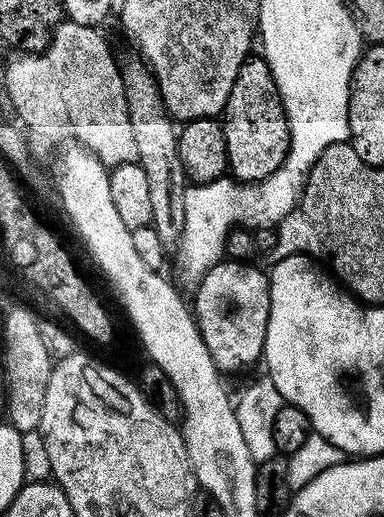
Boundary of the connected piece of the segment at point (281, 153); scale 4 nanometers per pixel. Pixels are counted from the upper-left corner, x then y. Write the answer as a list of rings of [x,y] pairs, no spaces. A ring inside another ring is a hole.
[[[252,55],[242,63],[238,79],[234,79],[234,87],[230,87],[230,99],[222,114],[222,124],[226,135],[228,173],[237,182],[264,181],[284,165],[290,147],[288,116],[263,56]]]

